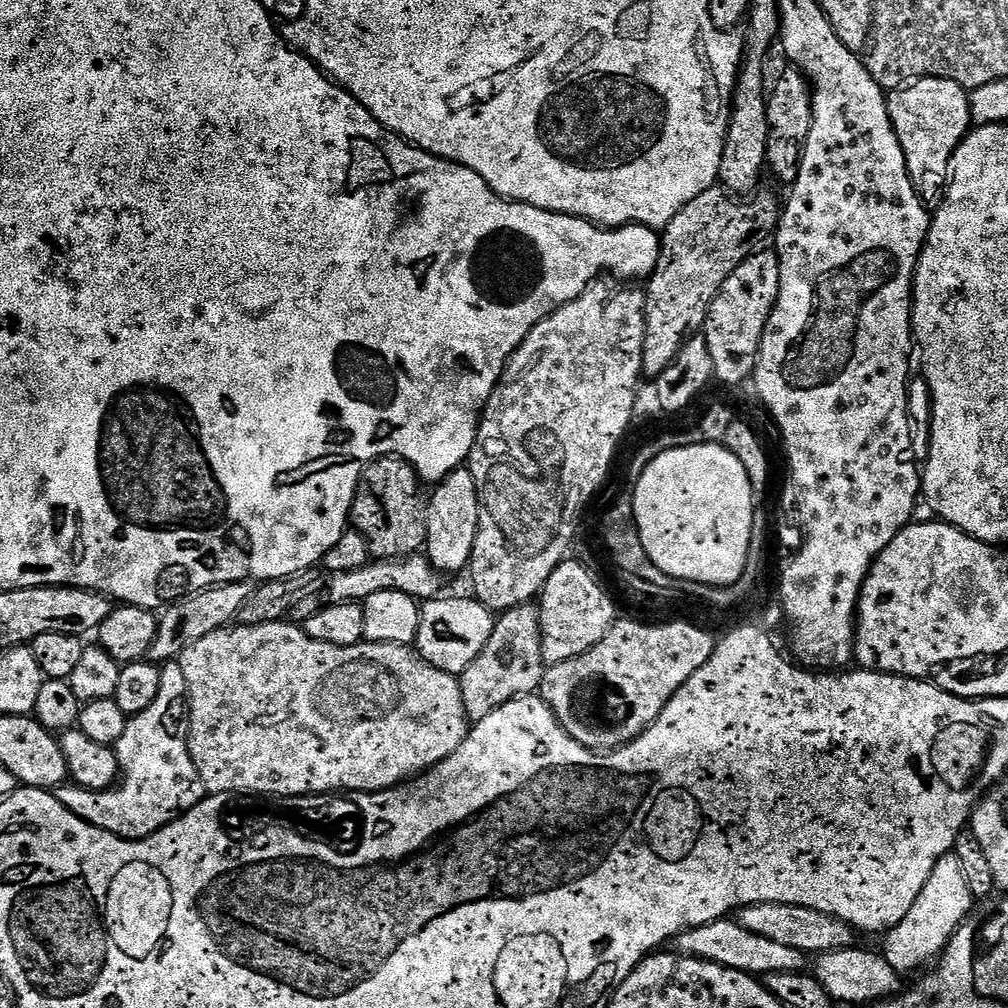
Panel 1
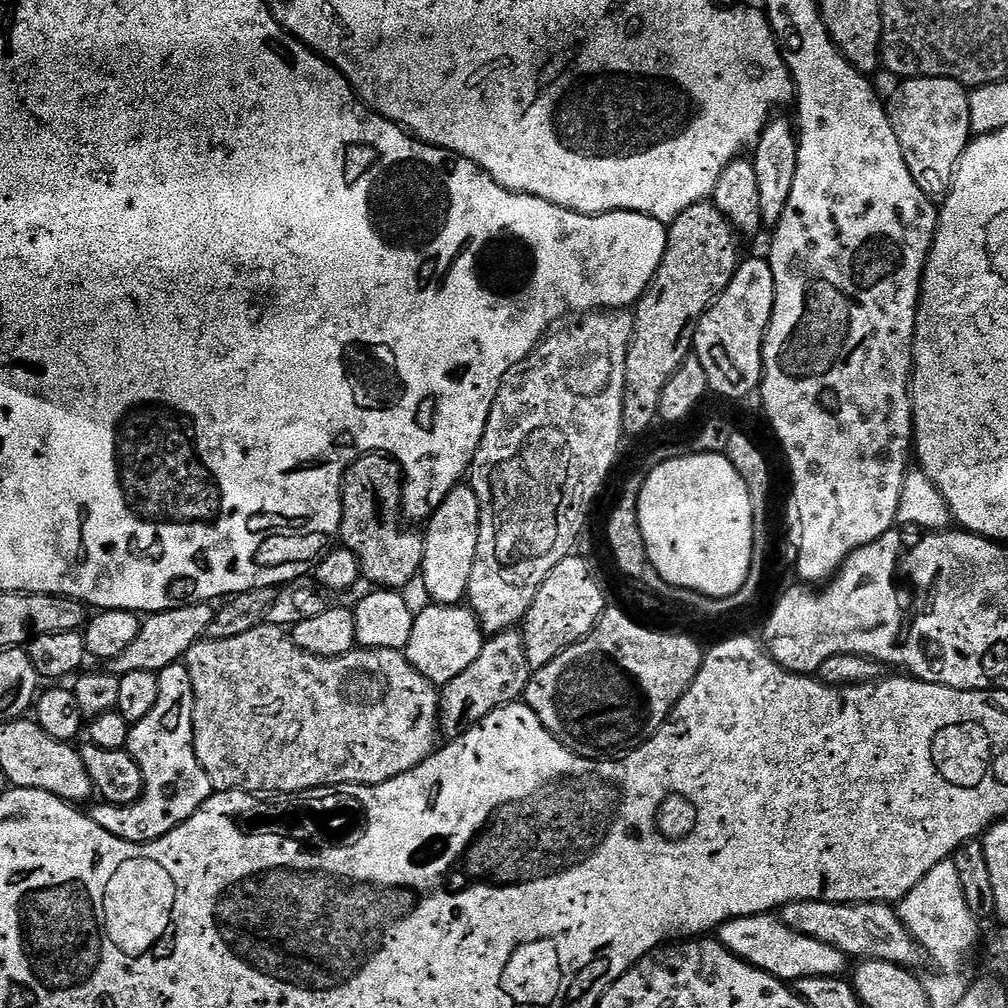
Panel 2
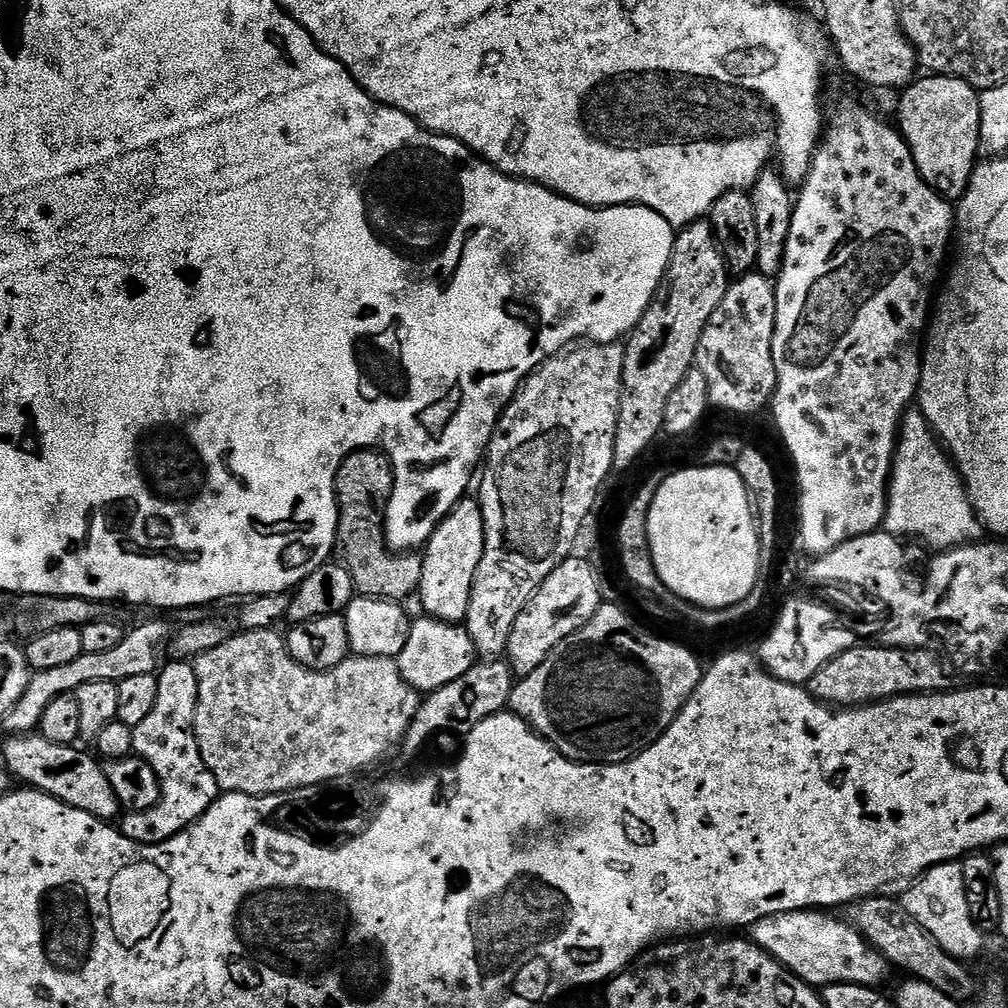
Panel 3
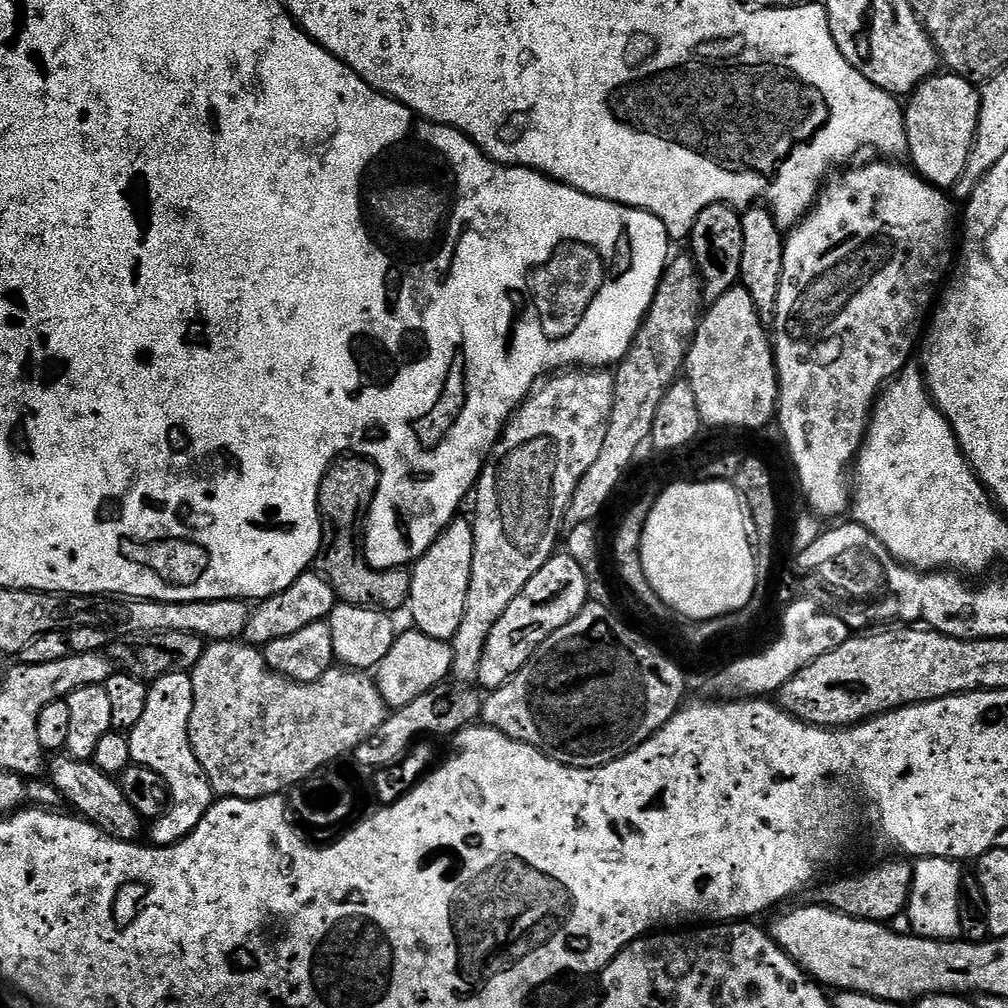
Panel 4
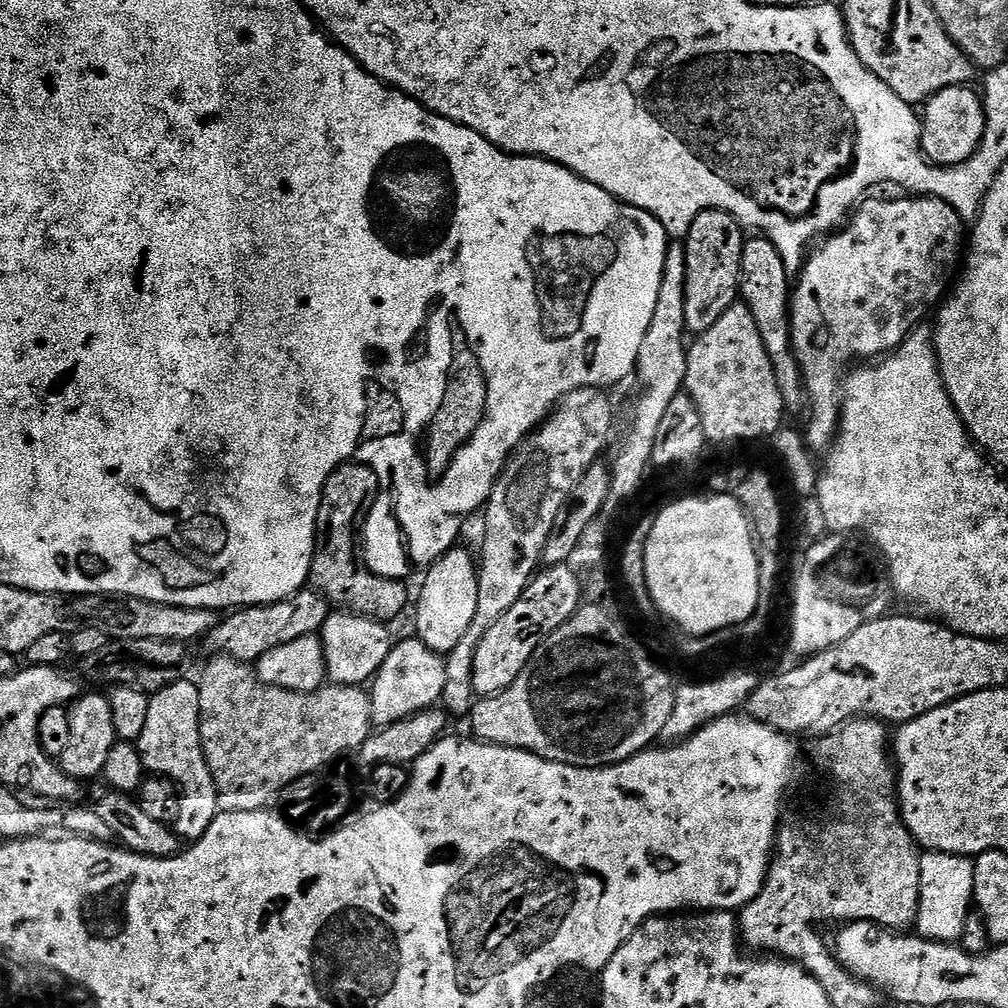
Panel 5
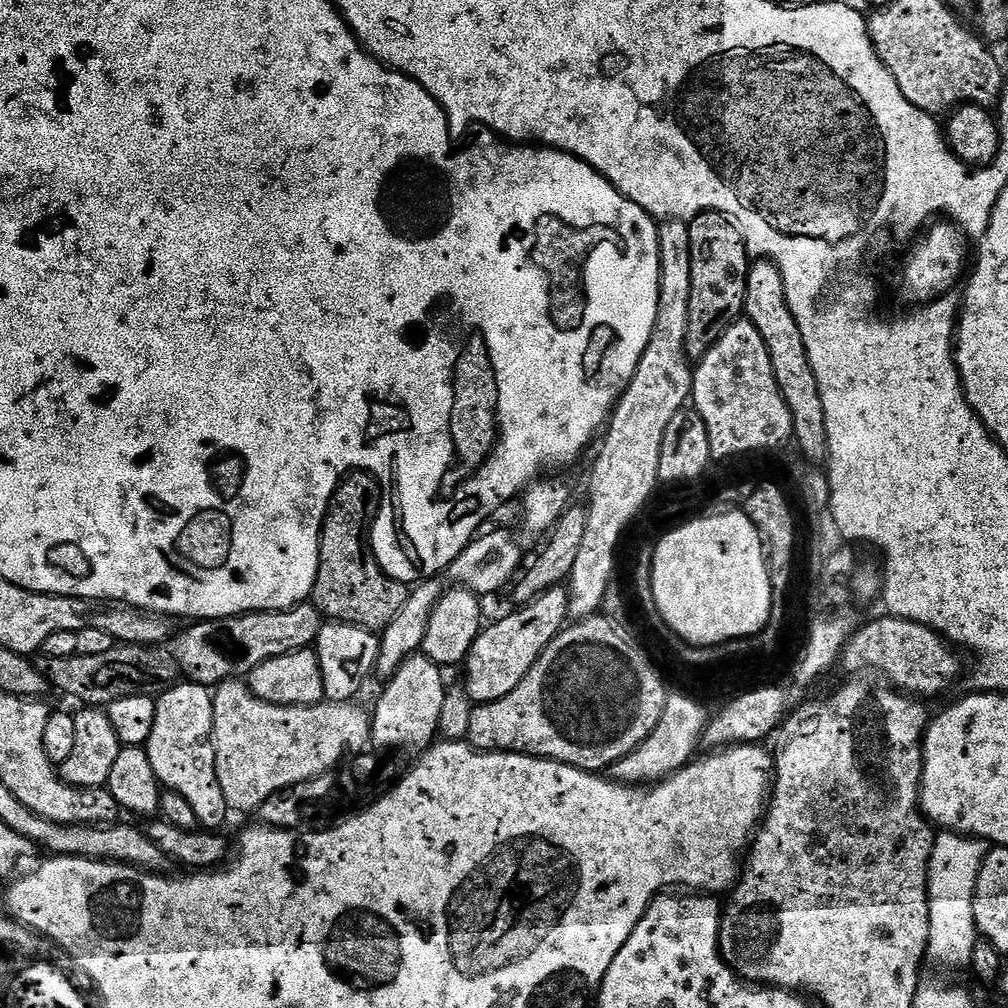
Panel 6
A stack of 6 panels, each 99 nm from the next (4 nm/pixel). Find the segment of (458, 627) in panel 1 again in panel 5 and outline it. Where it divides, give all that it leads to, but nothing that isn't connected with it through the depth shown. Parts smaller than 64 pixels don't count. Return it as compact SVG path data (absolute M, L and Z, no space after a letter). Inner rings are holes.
M419 638L404 640L401 644L400 641L393 643L386 662L382 662L382 666L376 672L370 684L373 725L393 724L399 720L405 720L408 716L413 716L415 712L424 712L428 708L439 705L446 686L446 666L444 662L445 657L441 653L430 650Z

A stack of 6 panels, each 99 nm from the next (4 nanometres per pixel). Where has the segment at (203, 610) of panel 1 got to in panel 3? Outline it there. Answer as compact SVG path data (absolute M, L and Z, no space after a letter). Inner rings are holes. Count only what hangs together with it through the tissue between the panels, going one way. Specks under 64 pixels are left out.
M148 620L145 624L140 624L136 629L125 631L122 642L118 642L118 646L114 646L114 650L106 650L102 654L84 653L83 656L74 658L74 662L69 662L67 666L57 666L55 670L42 670L35 673L29 679L28 688L24 692L24 696L13 706L9 712L6 721L7 727L12 727L11 731L16 734L28 734L33 730L39 729L40 719L42 718L42 710L46 710L46 706L50 706L50 702L59 696L67 696L75 692L76 688L90 682L110 682L115 685L126 678L134 678L134 674L153 674L157 671L158 663L156 659L160 656L160 647L167 645L170 640L170 628L168 632L168 624L164 620Z

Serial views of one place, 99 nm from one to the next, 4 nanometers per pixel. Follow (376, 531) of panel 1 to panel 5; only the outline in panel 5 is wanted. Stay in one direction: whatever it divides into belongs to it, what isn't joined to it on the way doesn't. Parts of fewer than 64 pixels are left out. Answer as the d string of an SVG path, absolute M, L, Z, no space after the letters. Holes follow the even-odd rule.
M349 462L341 464L335 472L331 472L324 484L320 509L316 519L316 553L312 556L312 575L310 584L315 591L328 599L329 605L354 612L362 616L371 616L381 622L392 622L392 619L408 604L408 588L404 580L391 580L385 576L374 574L366 559L365 535L370 524L372 507L380 493L378 474L368 464Z

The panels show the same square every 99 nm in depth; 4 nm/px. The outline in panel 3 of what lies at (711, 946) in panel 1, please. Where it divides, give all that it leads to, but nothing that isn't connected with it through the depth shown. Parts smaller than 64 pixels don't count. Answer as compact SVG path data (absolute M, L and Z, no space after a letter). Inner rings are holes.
M824 910L774 914L751 925L750 939L792 975L817 989L822 990L828 984L860 984L864 988L880 986L890 973L888 961L870 948L851 924L832 916L835 915Z

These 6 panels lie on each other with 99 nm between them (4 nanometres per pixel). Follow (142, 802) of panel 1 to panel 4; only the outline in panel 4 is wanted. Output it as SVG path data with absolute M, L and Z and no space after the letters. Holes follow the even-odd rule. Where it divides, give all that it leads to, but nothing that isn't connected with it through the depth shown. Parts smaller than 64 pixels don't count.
M171 672L162 678L151 681L146 698L146 710L138 726L134 726L126 736L127 755L133 765L148 767L157 772L168 786L170 803L167 811L155 821L156 840L160 846L177 843L188 836L202 822L214 803L214 793L198 758L194 758L194 750L190 746L190 714L194 710L194 686L192 677L186 672Z

